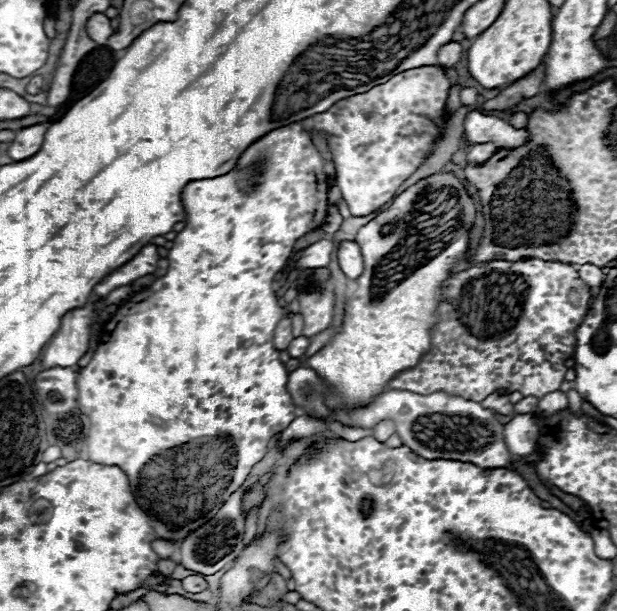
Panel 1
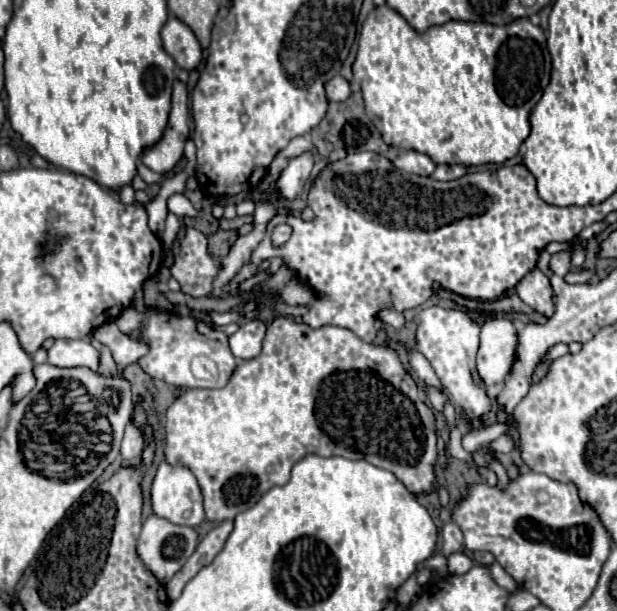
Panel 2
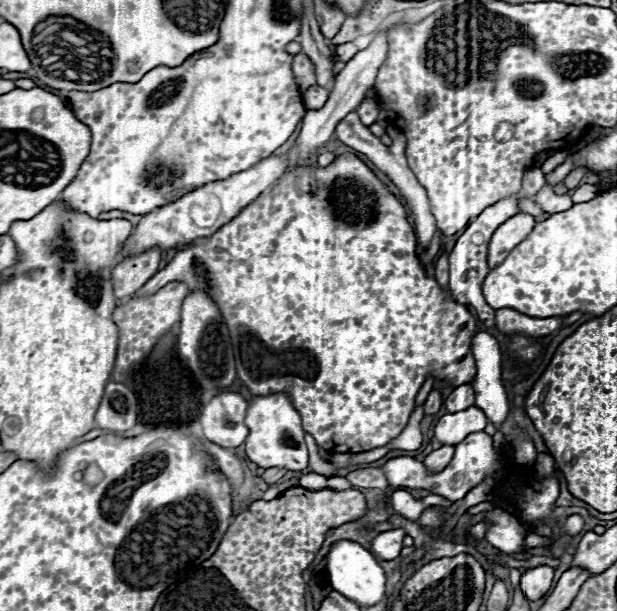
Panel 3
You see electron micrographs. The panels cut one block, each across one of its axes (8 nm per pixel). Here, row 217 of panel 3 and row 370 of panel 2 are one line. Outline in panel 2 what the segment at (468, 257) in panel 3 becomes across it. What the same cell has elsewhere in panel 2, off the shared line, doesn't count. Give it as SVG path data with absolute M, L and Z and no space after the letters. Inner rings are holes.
M494 318L482 326L480 350L478 350L478 374L488 386L502 384L512 364L516 362L518 330L512 320Z

